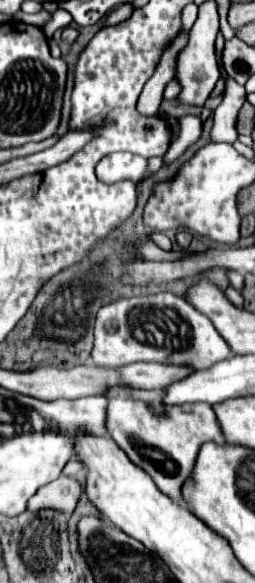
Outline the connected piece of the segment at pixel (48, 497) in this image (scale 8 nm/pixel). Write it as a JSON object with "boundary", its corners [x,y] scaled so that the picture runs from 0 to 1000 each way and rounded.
{"boundary":[[[227,818],[220,825],[173,832],[110,859],[110,877],[149,880],[165,873],[212,873],[251,883],[275,883],[322,849],[322,832],[282,818]]]}

